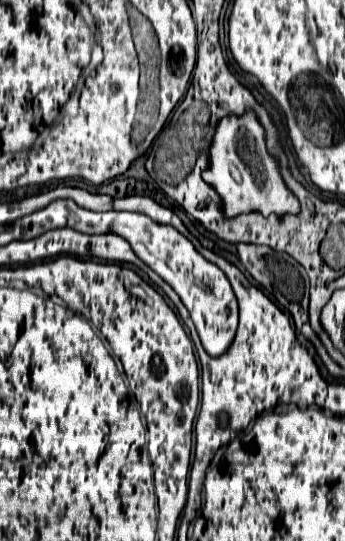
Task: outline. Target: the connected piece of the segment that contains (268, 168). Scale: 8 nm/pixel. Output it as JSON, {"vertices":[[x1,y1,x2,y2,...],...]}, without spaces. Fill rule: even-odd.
{"vertices":[[246,112,246,116,240,118,222,118,214,134,210,154,210,168,204,172,204,180,208,184,214,184,214,188,222,196,226,216,238,216,250,210,260,210,264,216,272,212,298,214,300,204,282,182,272,156,266,154,264,128,256,120,254,112]]}

